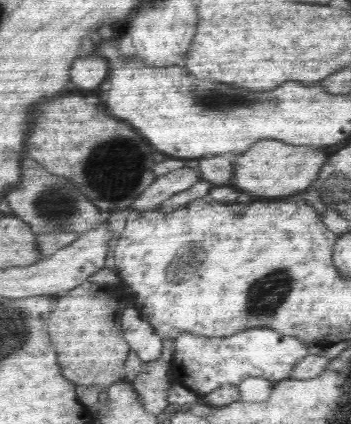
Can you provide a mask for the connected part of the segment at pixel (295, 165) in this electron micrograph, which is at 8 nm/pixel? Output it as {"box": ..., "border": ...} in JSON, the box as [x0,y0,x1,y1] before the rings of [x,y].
{"box":[230,139,328,198],"border":[[[262,139],[241,153],[241,156],[238,156],[236,162],[233,163],[233,178],[230,186],[241,193],[254,194],[254,198],[256,196],[276,198],[276,196],[290,196],[290,194],[300,192],[300,190],[311,190],[313,183],[317,181],[321,166],[325,164],[326,158],[328,158],[326,152],[318,150],[318,148],[324,147],[294,146],[279,140]]]}

